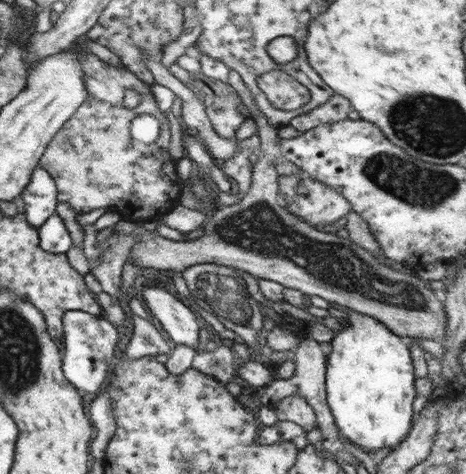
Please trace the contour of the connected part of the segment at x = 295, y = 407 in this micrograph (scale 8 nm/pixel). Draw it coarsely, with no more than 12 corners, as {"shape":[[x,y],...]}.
{"shape":[[294,394],[273,404],[279,421],[307,433],[317,428],[314,410]]}

